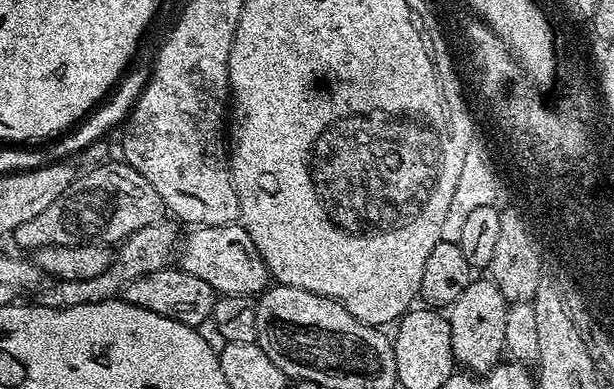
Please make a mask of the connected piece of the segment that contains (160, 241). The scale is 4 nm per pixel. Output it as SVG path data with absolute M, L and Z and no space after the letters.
M162 219L147 227L139 227L139 231L135 231L116 246L113 261L107 267L107 271L103 271L103 275L95 275L92 279L71 279L70 281L46 280L36 290L36 304L46 305L52 309L66 309L114 300L127 283L143 275L151 275L151 271L164 269L172 262L169 261L172 257L174 260L175 246L179 241L177 228L179 228L178 222L173 219Z

